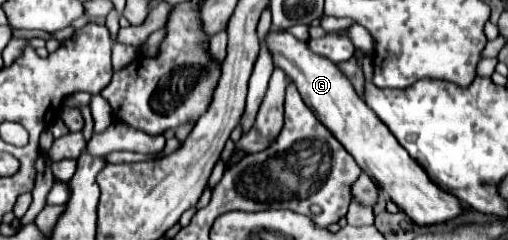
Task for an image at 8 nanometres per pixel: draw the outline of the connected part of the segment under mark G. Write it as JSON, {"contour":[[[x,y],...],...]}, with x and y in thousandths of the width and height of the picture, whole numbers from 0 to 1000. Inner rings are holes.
{"contour":[[[533,117],[522,150],[522,192],[537,242],[537,275],[553,283],[569,342],[581,350],[596,425],[616,458],[624,500],[652,542],[652,558],[683,617],[699,658],[707,700],[750,783],[770,833],[817,925],[817,933],[856,933],[904,900],[904,833],[864,775],[856,775],[837,708],[785,608],[770,542],[746,508],[746,492],[719,442],[715,408],[695,375],[683,317],[663,267],[608,208],[604,175],[585,167],[561,125]]]}

